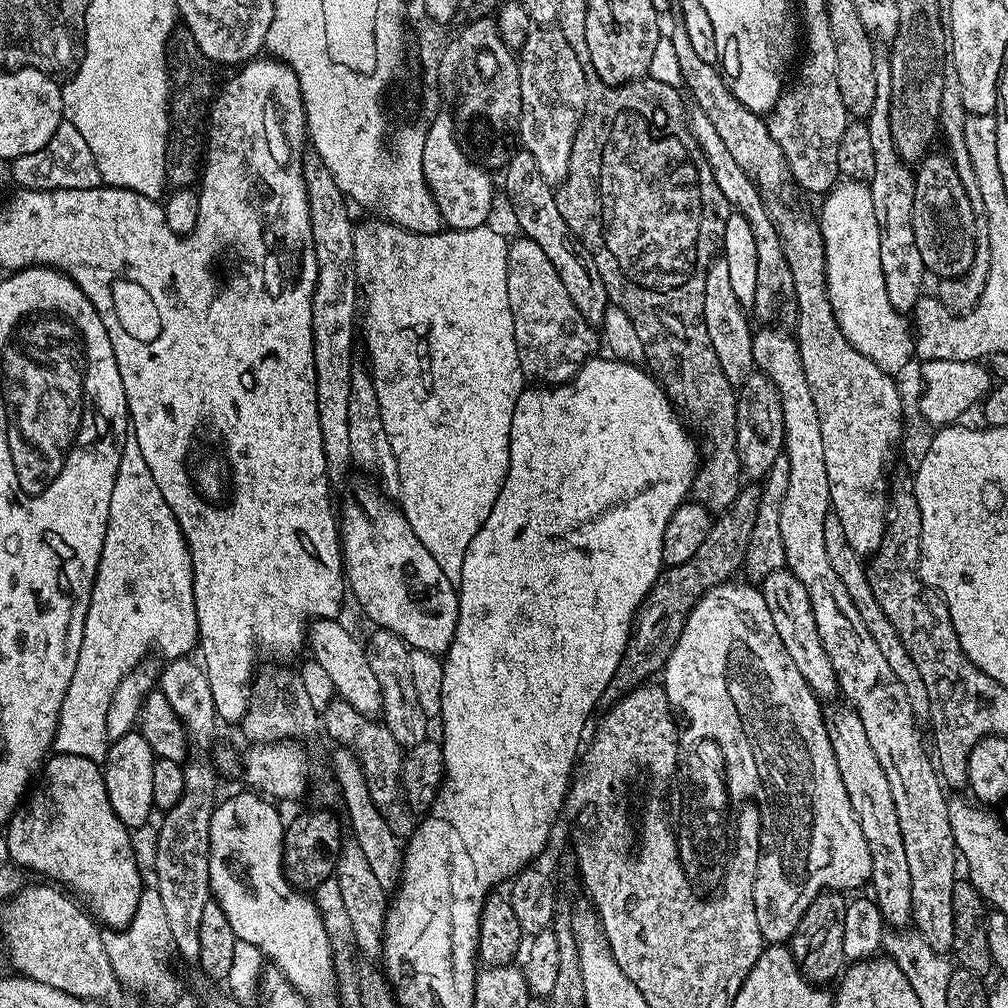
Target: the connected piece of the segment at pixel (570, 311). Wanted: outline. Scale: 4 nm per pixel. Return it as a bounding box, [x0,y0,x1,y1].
[507,236,598,386]

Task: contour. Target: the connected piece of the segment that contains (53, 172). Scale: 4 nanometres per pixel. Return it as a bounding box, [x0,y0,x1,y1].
[11,122,104,190]

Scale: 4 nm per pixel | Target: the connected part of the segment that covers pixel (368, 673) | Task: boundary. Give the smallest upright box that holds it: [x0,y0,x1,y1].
[306,619,382,717]

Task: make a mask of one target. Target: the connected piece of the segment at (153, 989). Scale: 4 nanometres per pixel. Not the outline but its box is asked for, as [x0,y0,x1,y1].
[100,902,180,1004]

